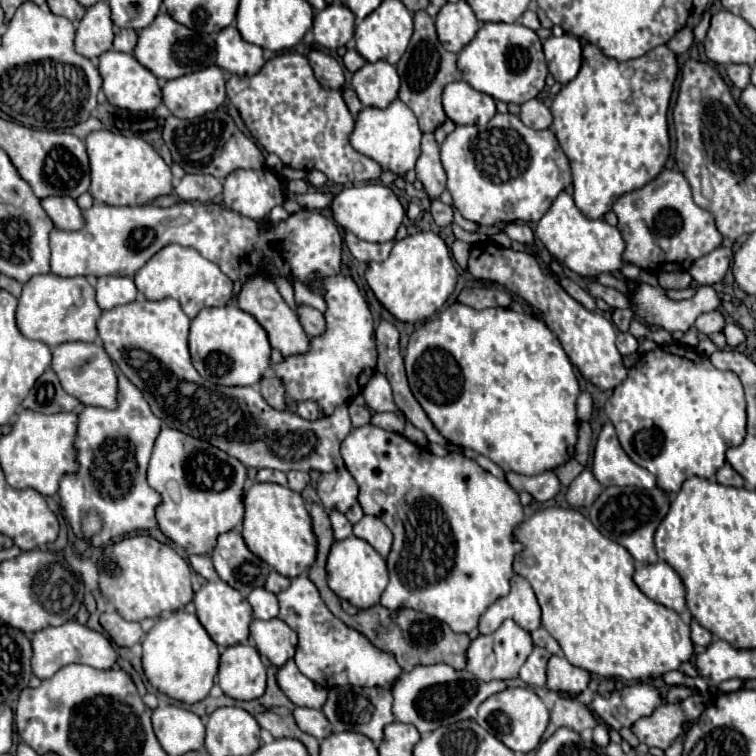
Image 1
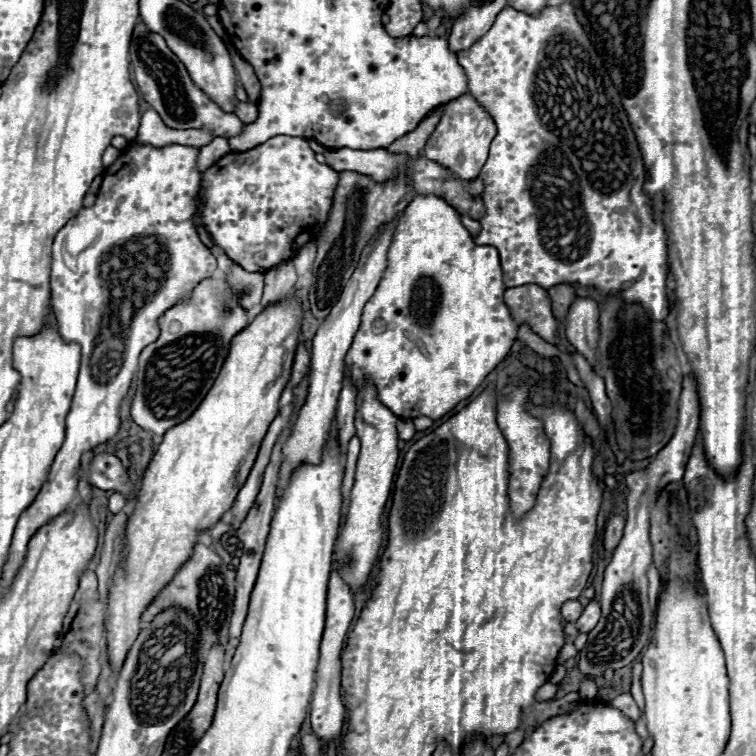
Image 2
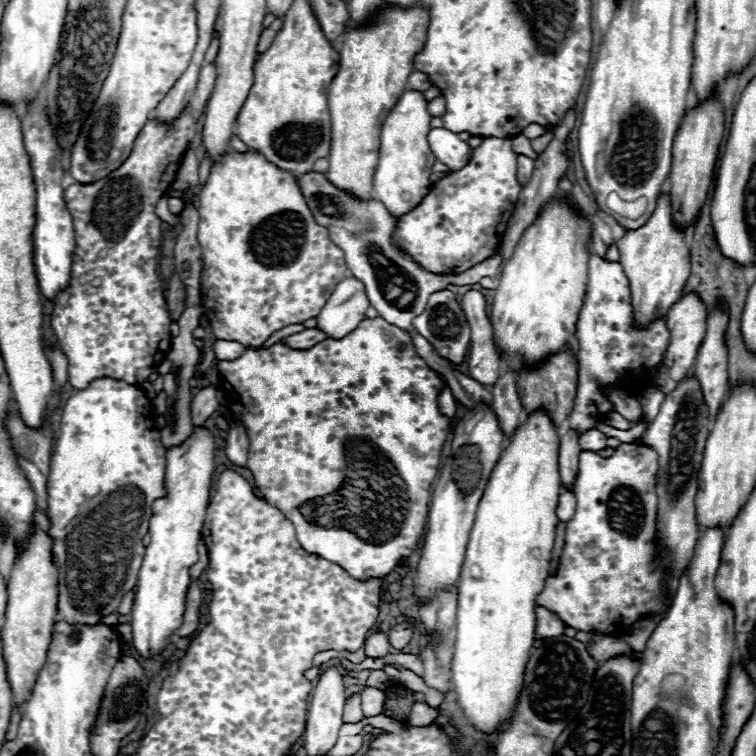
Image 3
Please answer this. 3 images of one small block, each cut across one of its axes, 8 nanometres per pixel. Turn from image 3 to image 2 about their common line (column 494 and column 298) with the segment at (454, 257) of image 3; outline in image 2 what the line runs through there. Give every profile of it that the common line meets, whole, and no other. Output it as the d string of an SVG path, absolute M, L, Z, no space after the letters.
M274 136L272 140L252 150L222 156L212 168L204 172L204 206L202 216L194 216L194 224L206 226L216 246L220 246L244 270L268 272L282 260L296 256L300 246L314 240L314 236L322 230L332 206L336 184L338 172L332 170L328 164L316 162L314 150L310 148L306 138Z

